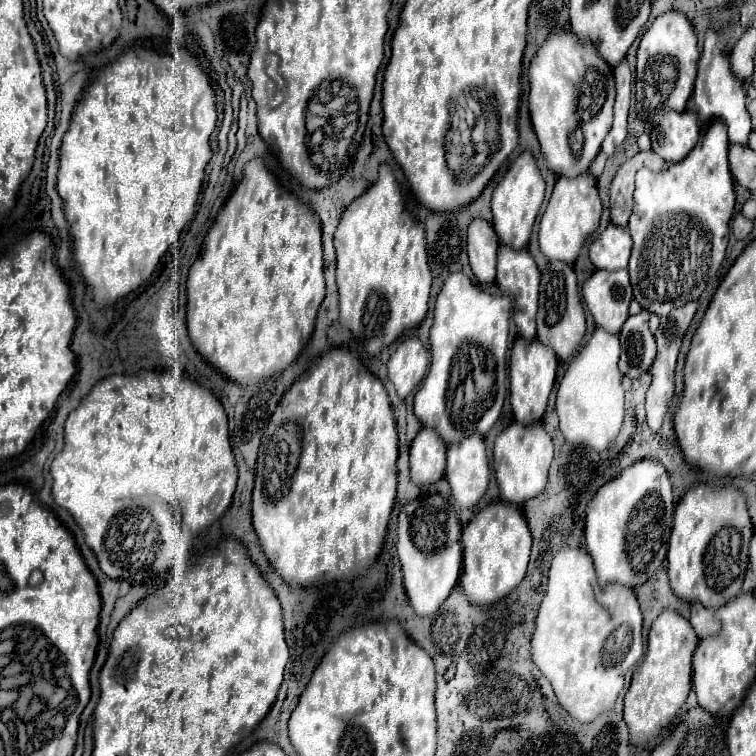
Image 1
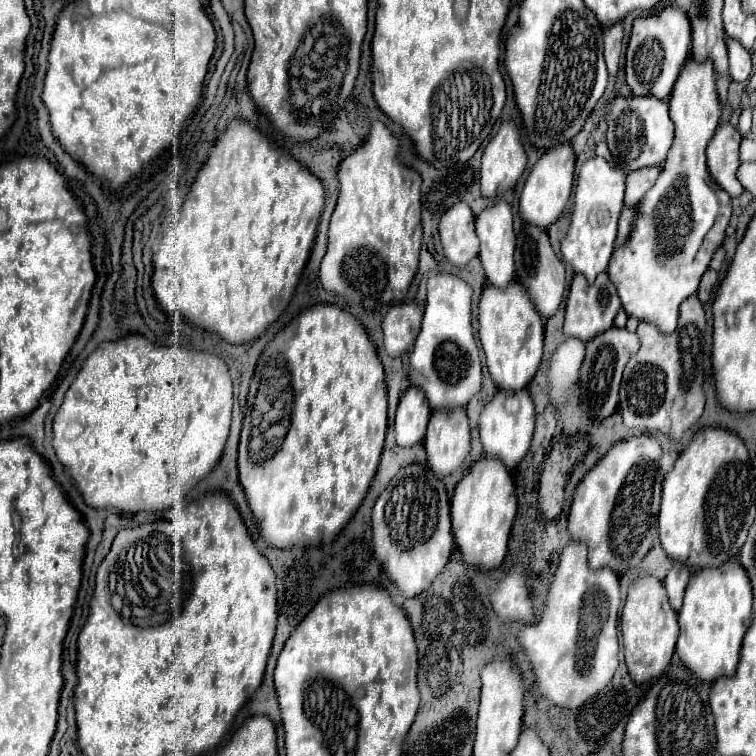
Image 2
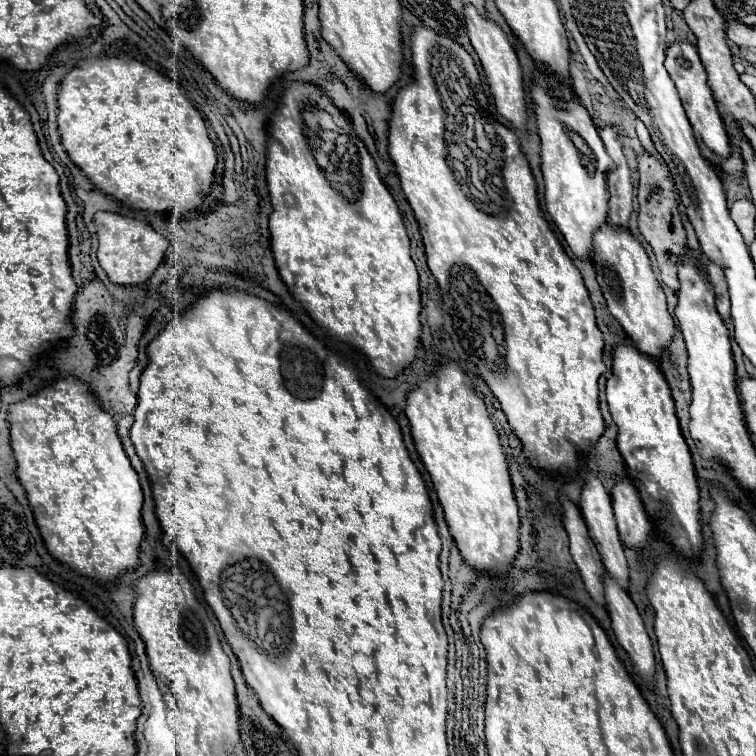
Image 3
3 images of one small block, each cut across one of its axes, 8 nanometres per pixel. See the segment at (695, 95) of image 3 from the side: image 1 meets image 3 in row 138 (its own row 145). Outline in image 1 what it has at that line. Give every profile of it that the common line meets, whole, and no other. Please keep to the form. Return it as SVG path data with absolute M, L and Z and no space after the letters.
M712 122L708 130L700 136L694 150L678 164L662 170L640 170L636 176L634 192L634 212L630 216L630 234L634 238L634 248L630 256L630 282L634 288L634 298L648 312L658 316L668 316L674 308L684 306L690 300L698 300L702 290L712 278L724 256L730 234L730 218L734 214L734 180L728 168L728 134L722 122Z

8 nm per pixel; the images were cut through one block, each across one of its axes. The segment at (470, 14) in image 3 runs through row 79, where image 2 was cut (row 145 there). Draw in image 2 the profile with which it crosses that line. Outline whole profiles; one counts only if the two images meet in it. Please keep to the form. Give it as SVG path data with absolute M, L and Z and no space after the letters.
M512 120L502 122L496 136L484 148L480 186L482 196L496 198L504 190L514 188L526 168L526 152L520 142L518 128Z

